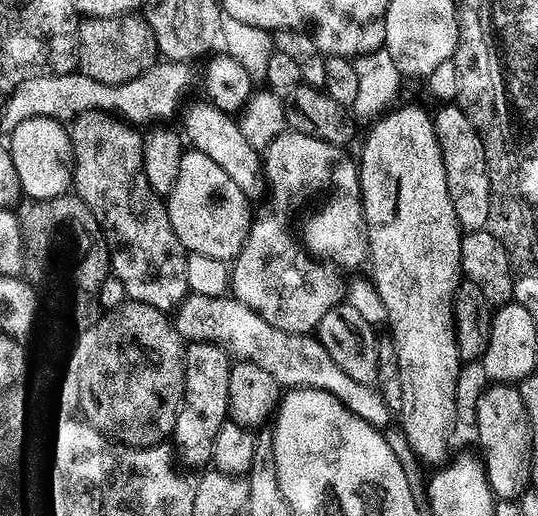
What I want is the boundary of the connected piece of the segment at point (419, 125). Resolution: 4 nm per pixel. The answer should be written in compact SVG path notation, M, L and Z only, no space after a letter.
M406 105L403 109L396 111L397 109L391 110L387 115L381 116L377 121L376 125L370 129L370 134L366 137L366 142L362 145L362 157L360 156L360 168L358 170L358 182L362 188L362 209L363 215L366 218L366 233L367 243L369 245L368 250L368 266L374 271L372 274L372 282L376 286L380 297L383 299L383 305L387 309L387 319L385 324L390 327L388 329L389 336L394 338L395 349L399 353L399 367L400 375L403 377L403 405L400 410L400 416L402 416L402 422L400 422L401 431L408 439L408 443L411 445L411 449L414 454L417 455L419 461L422 462L423 466L430 467L430 465L436 465L434 467L442 467L447 464L448 458L451 456L450 453L450 432L456 428L456 422L458 420L457 415L457 379L458 374L461 372L464 362L458 358L458 343L456 341L455 325L454 325L454 292L457 291L460 284L460 274L462 273L462 238L464 236L463 230L458 227L458 220L456 219L456 211L452 207L452 199L448 195L448 183L446 182L446 176L444 175L444 159L442 158L442 152L438 146L438 137L434 134L434 119L433 116L428 112L425 113L422 109L417 109L414 105Z

